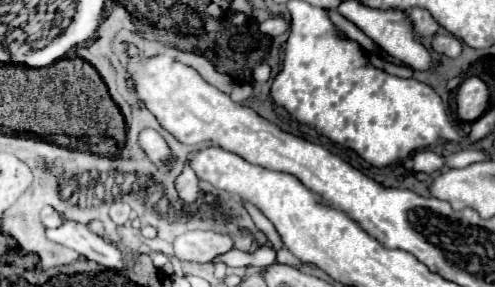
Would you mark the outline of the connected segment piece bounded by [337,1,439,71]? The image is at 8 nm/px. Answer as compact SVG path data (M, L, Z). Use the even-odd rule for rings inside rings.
M343 1L337 7L337 11L345 19L353 21L365 35L369 35L387 55L391 55L393 59L403 61L411 69L415 69L415 71L429 71L429 69L433 69L433 67L439 65L439 61L433 61L433 55L429 53L429 49L423 43L417 41L415 27L413 27L407 11L399 11L399 9L387 9L387 11L383 11L383 9L371 9L371 7L365 7L365 5L357 3L357 1Z

